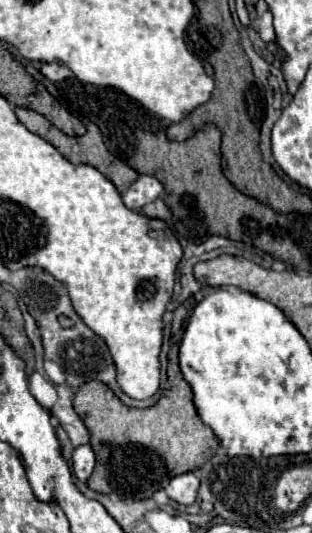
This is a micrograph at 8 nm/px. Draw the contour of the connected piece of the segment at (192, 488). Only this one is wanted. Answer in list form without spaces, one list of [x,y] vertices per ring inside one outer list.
[[[184,473],[174,477],[168,487],[166,493],[172,501],[180,503],[180,505],[192,505],[196,501],[198,495],[198,487],[200,487],[200,477],[198,473]]]

